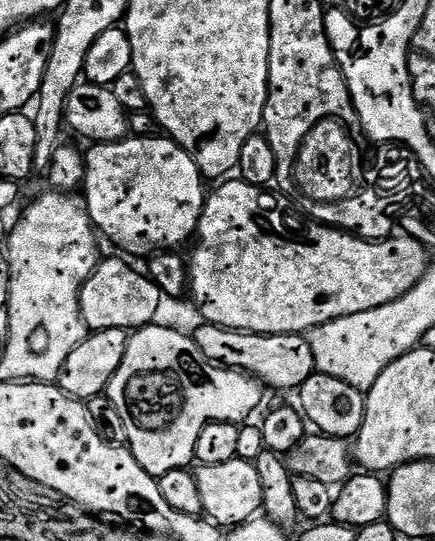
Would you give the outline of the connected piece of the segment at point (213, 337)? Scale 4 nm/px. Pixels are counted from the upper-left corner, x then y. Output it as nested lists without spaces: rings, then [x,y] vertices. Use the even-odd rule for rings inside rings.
[[[203,322],[201,326],[192,337],[204,357],[219,367],[244,371],[267,388],[275,387],[278,391],[294,393],[304,385],[304,381],[308,381],[308,377],[316,374],[312,345],[305,334],[257,335],[251,331],[229,331],[227,327],[218,327],[215,323]]]

